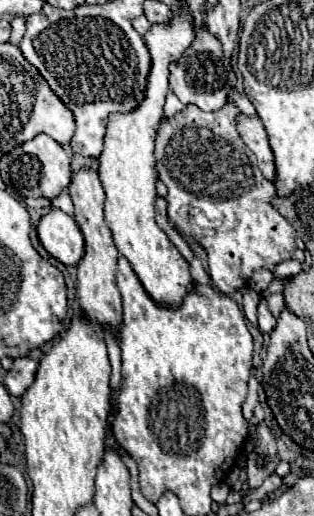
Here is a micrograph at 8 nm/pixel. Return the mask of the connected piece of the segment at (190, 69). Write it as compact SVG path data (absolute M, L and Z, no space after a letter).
M201 27L193 45L183 53L179 65L171 65L171 89L183 105L197 105L201 111L217 111L227 103L229 91L235 87L235 73L229 59L221 53L221 43Z

